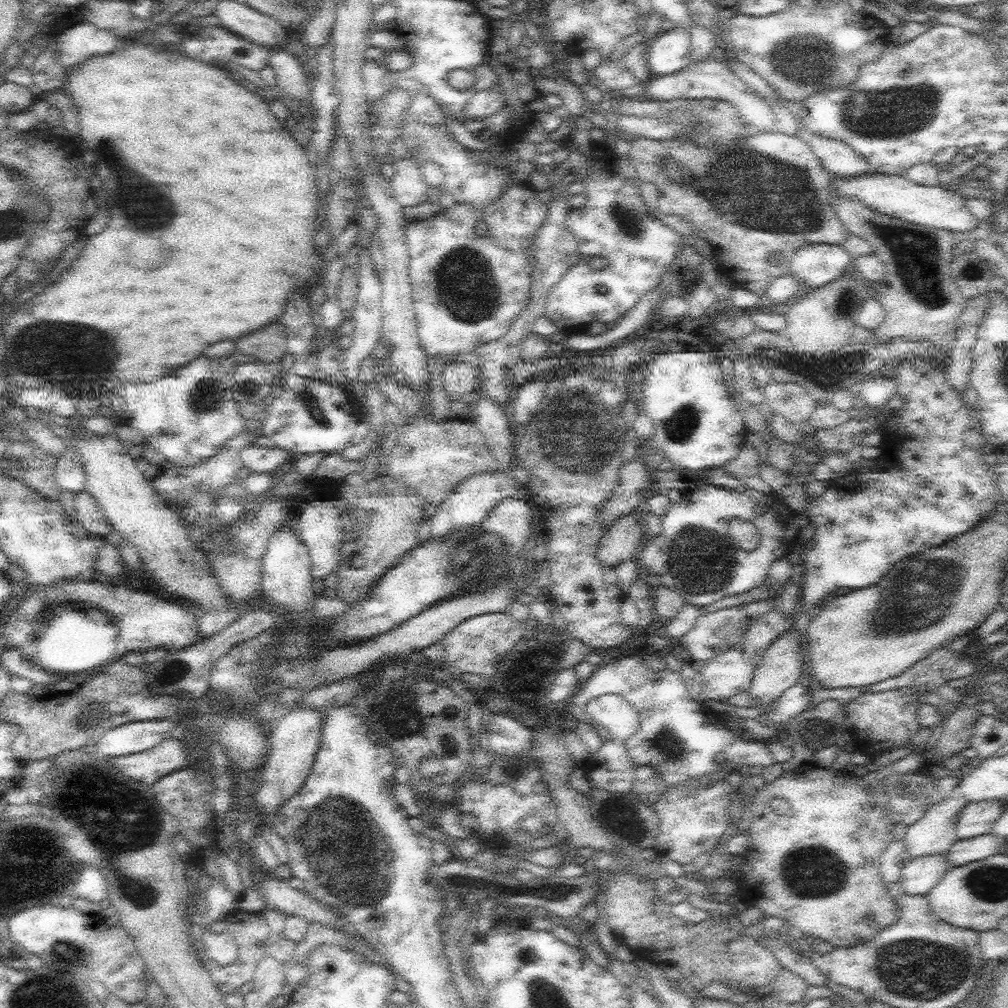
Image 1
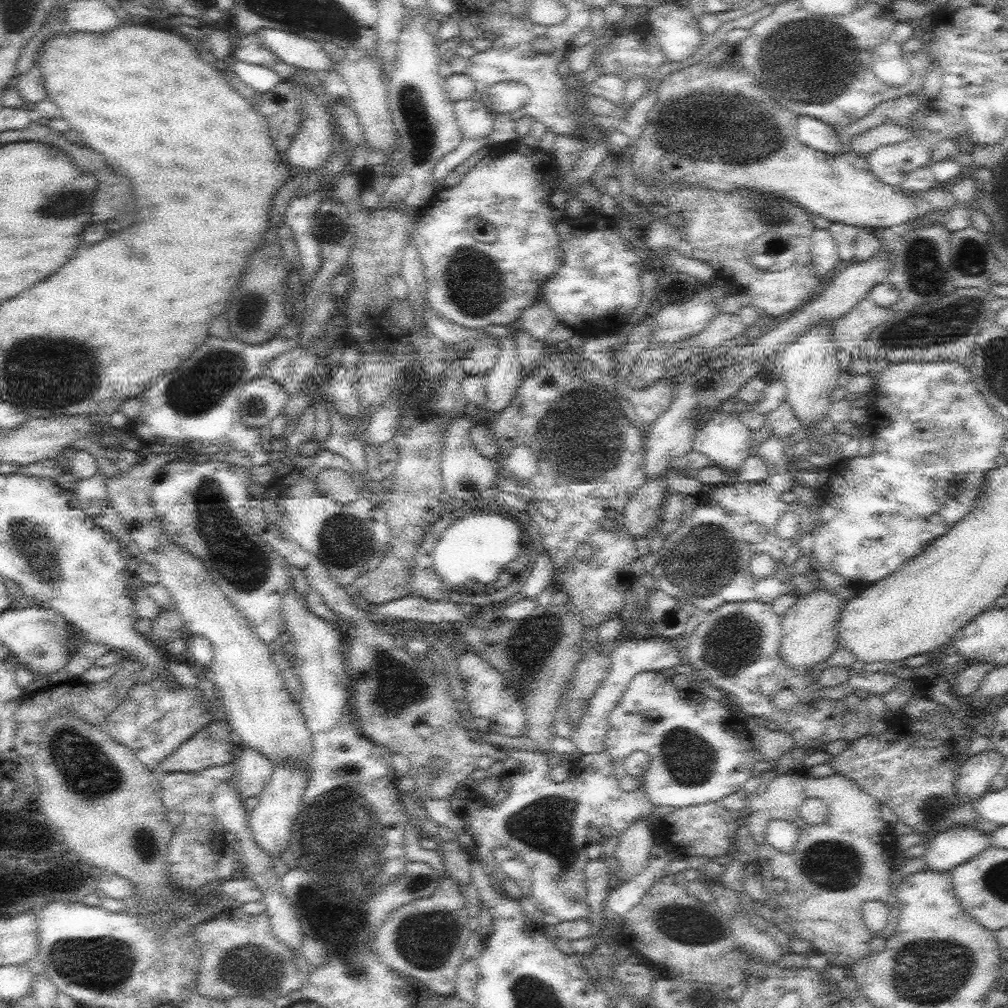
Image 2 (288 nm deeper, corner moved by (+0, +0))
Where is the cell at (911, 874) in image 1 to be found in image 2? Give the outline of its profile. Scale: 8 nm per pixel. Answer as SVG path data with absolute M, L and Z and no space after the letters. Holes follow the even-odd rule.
M951 828L933 836L921 860L929 872L951 872L955 866L981 854L985 848L989 848L989 842L979 830Z

